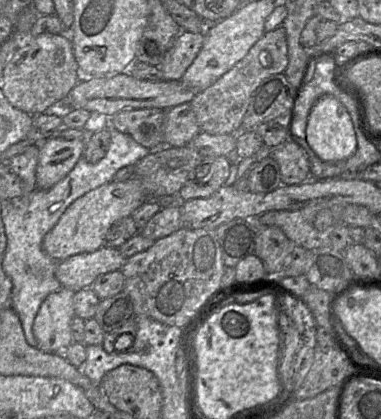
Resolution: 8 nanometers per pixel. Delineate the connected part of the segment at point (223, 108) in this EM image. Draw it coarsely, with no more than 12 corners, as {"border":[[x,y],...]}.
{"border":[[285,28],[190,102],[200,130],[236,135],[260,83],[288,66]]}

